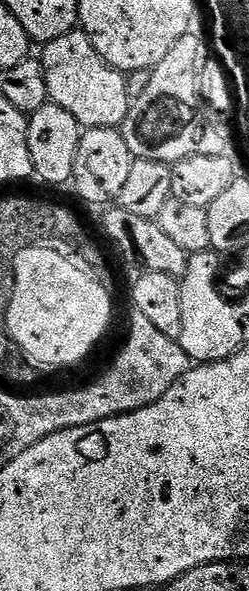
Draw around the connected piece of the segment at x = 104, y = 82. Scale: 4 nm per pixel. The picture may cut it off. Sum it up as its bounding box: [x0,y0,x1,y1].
[42,29,130,129]

